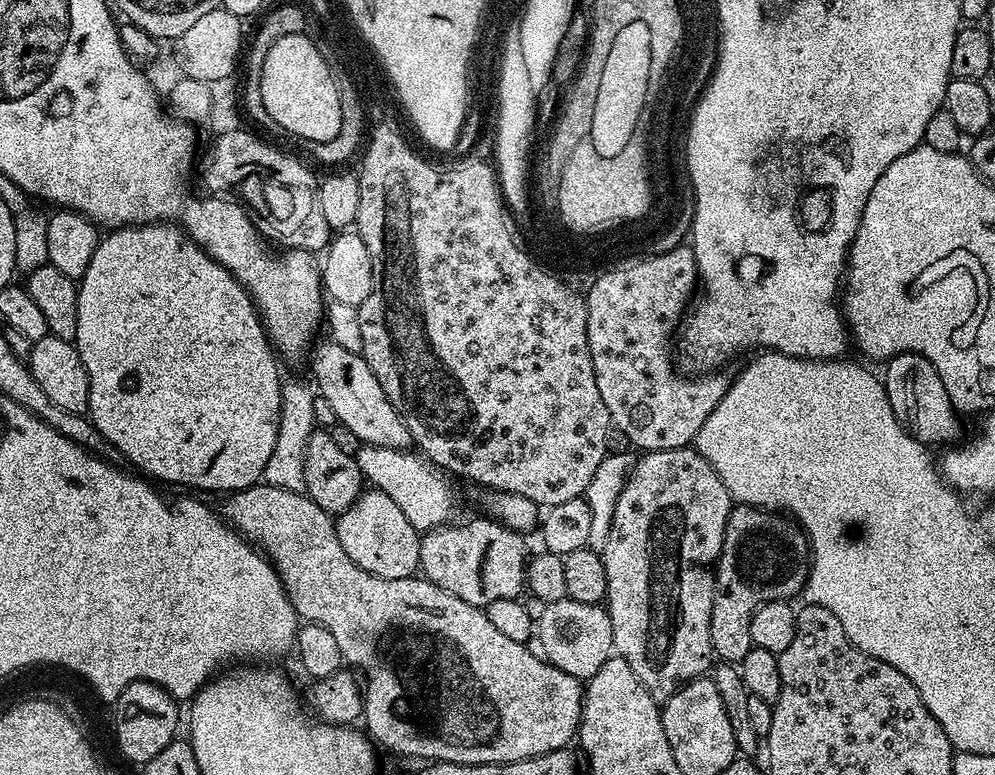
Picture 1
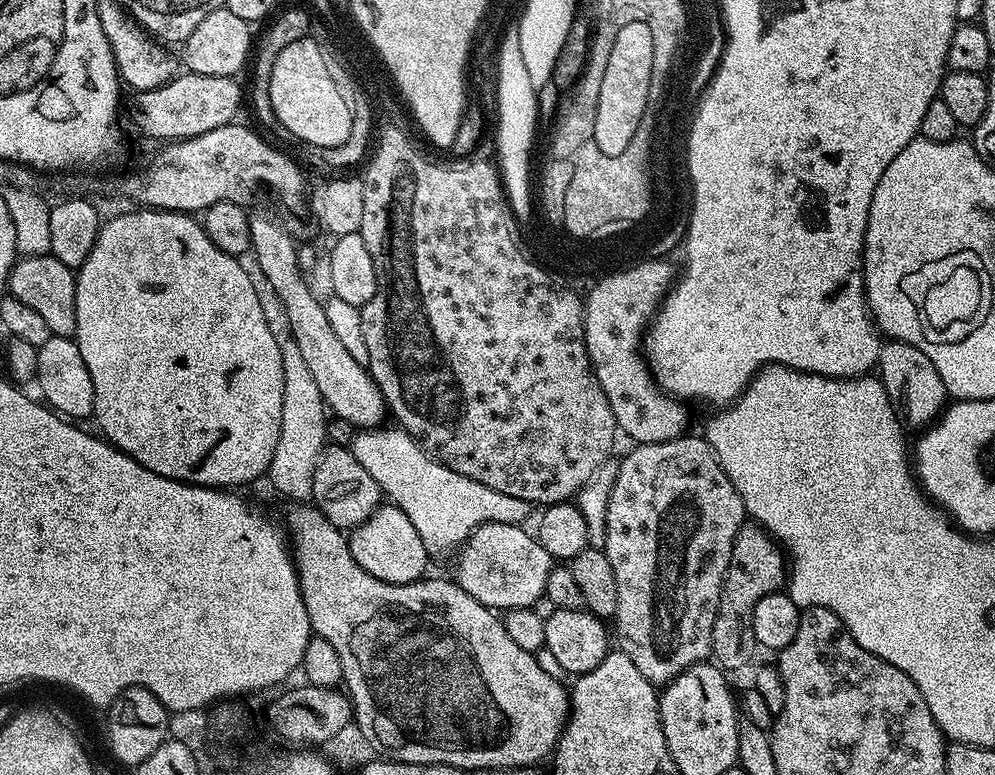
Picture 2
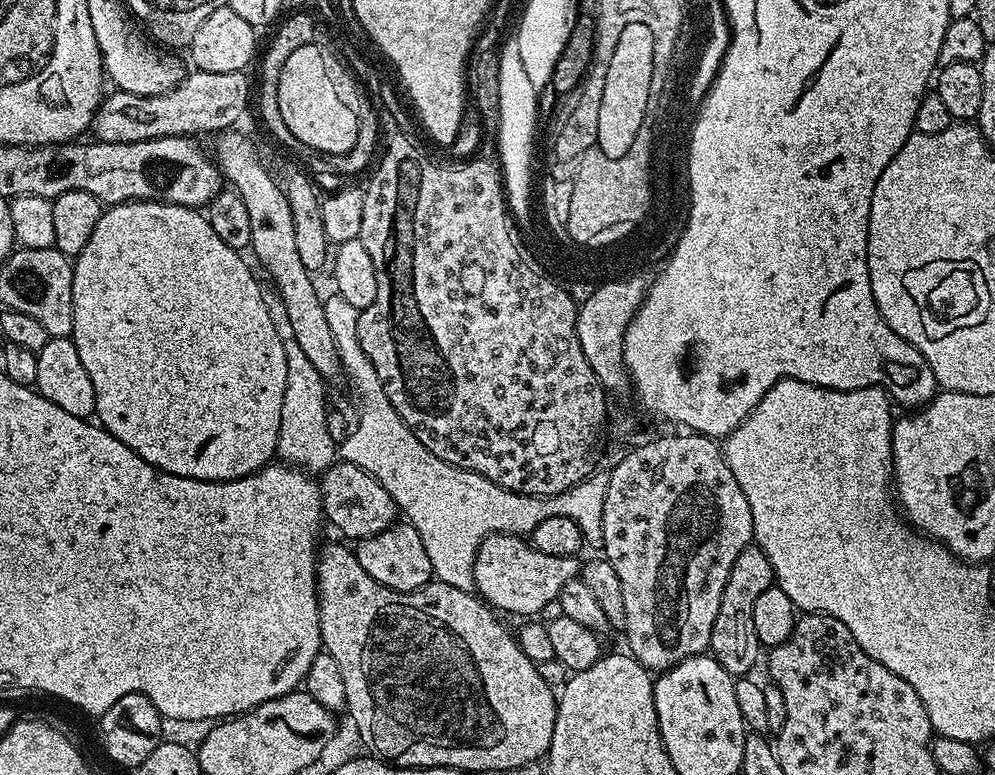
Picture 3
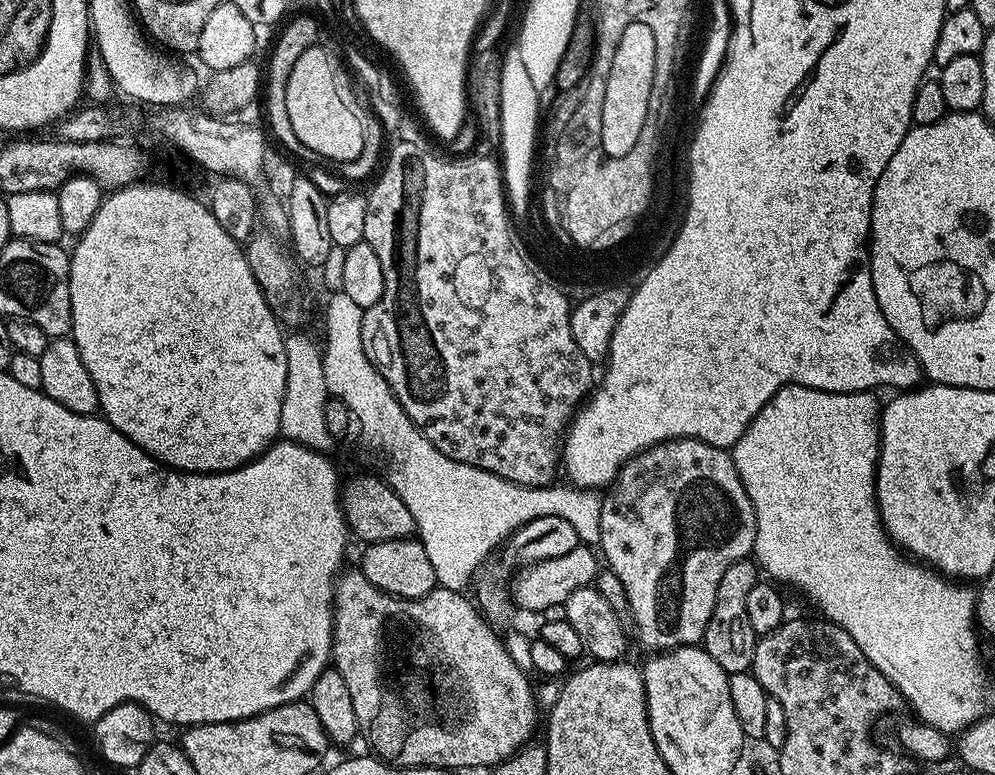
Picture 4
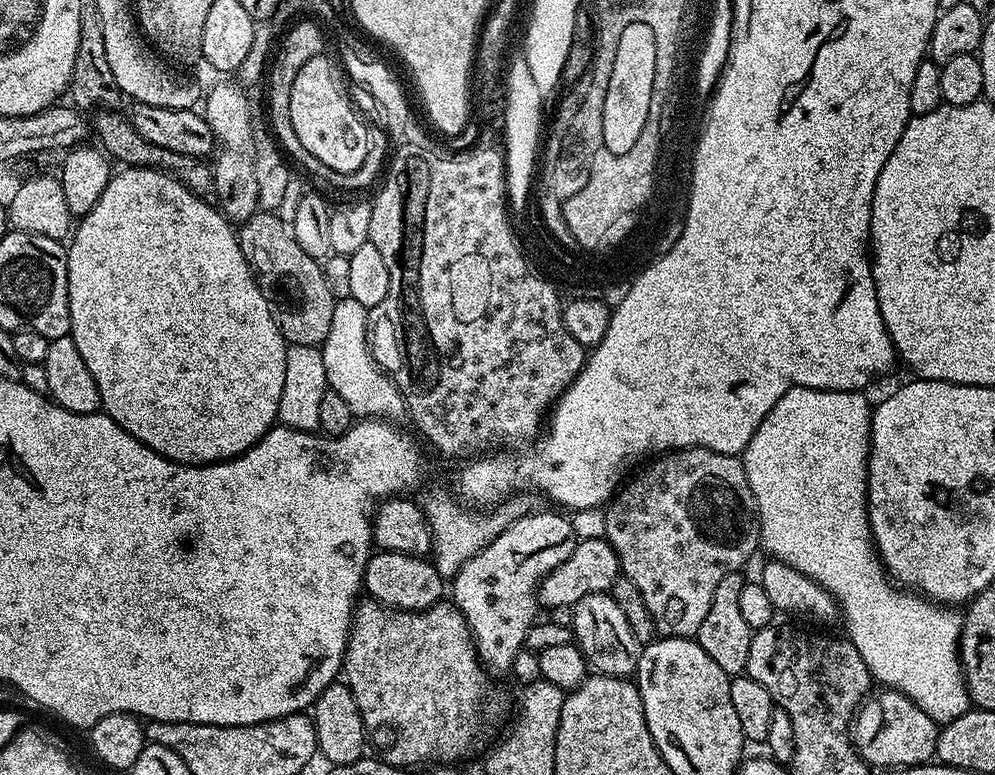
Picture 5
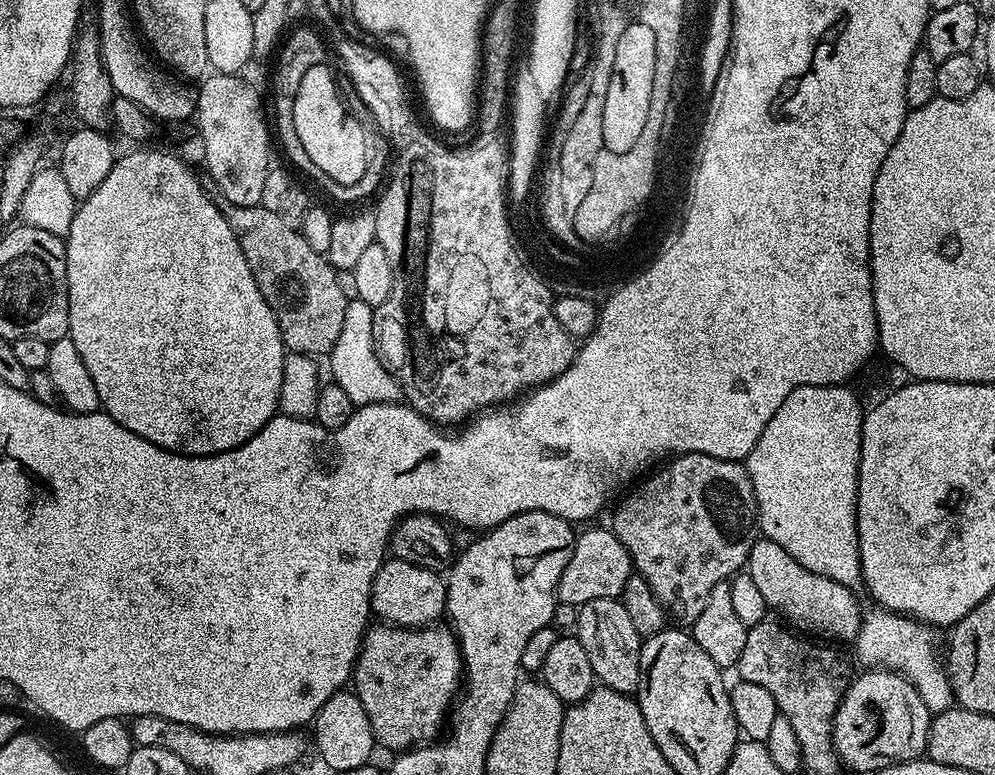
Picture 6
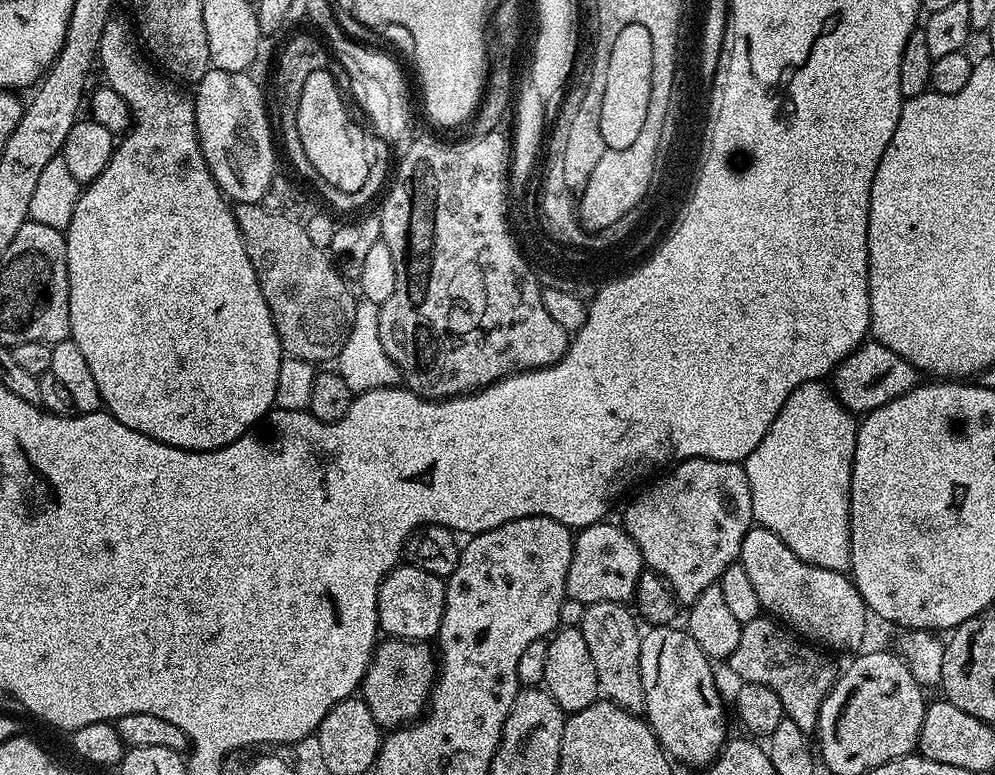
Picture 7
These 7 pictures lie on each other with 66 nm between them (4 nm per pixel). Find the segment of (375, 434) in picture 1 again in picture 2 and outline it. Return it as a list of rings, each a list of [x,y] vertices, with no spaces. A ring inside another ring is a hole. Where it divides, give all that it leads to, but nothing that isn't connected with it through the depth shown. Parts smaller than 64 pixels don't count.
[[[252,212],[248,217],[248,238],[251,255],[256,255],[256,264],[262,275],[268,279],[274,295],[280,299],[284,307],[284,316],[288,319],[290,338],[298,342],[298,350],[306,361],[310,374],[314,374],[314,382],[326,405],[327,411],[337,420],[345,420],[358,430],[379,428],[385,423],[386,405],[380,387],[373,382],[367,367],[346,350],[338,334],[330,327],[326,319],[326,310],[321,297],[312,293],[310,285],[304,281],[300,273],[302,261],[298,244],[292,241],[290,233],[284,229],[280,220],[275,220],[268,212]]]

